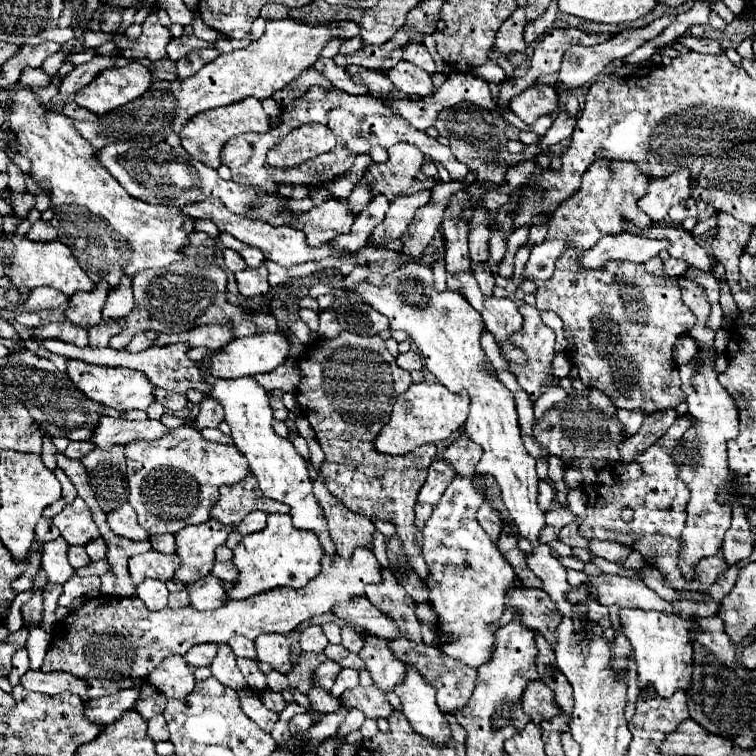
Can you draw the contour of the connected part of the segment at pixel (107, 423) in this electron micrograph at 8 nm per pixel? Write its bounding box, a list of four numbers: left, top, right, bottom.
[92,417,168,449]

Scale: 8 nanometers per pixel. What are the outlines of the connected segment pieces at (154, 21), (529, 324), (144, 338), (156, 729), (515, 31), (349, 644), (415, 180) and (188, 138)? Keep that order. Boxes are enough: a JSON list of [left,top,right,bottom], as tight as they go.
[[120,7,172,61],[510,303,558,401],[126,331,156,353],[148,715,168,743],[490,7,526,77],[342,625,364,653],[362,143,432,201],[178,99,268,169]]

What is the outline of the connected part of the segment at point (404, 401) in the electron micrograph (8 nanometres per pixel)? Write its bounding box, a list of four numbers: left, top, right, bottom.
[374,381,468,455]

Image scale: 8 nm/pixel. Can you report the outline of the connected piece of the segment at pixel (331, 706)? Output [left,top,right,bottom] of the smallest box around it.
[308,683,340,713]

